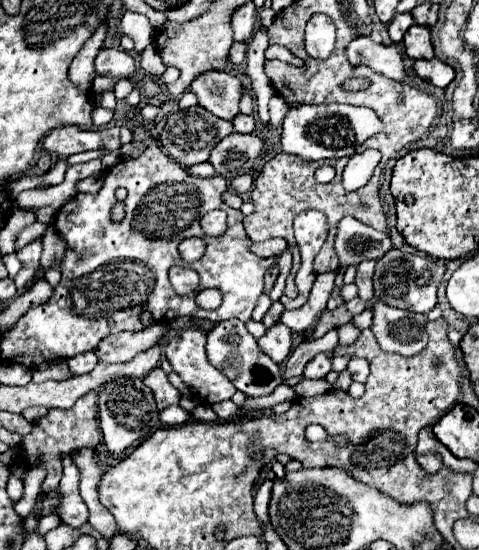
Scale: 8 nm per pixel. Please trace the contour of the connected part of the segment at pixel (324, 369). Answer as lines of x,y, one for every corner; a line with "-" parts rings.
318,354
316,358
312,358
308,364
306,364
306,370
304,370
304,376
306,378
326,378
326,374
332,370
330,366
330,360
326,354

